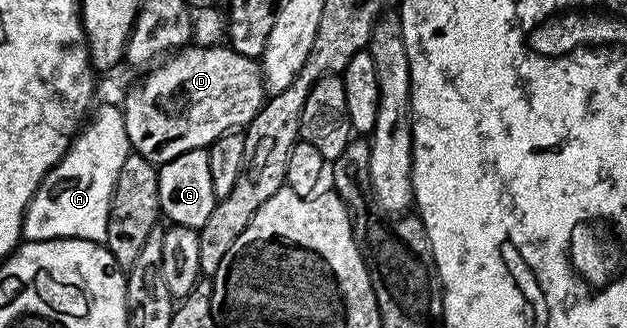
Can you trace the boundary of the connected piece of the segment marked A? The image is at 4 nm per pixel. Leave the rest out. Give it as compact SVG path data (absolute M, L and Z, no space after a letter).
M112 104L98 108L77 132L68 152L46 173L44 181L30 198L20 231L24 240L89 240L104 244L118 170L122 170L122 162L126 162L132 147L126 138L123 111Z

